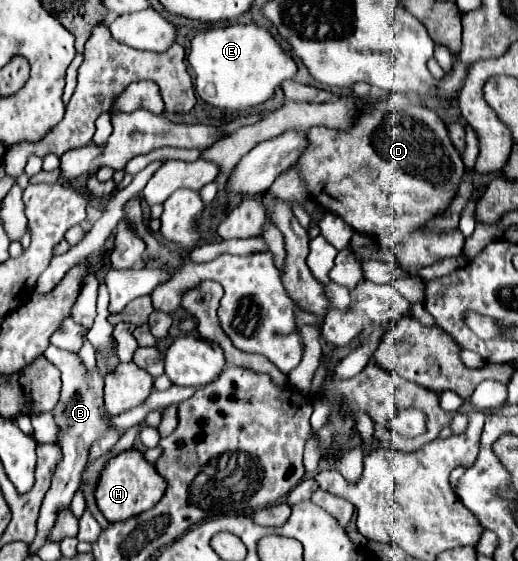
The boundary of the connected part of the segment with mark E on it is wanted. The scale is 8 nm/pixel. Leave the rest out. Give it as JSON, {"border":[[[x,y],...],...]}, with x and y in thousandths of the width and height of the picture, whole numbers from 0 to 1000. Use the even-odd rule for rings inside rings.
{"border":[[[448,43],[378,61],[367,78],[363,114],[375,128],[378,168],[405,189],[448,200],[514,182],[544,146],[564,143],[575,128],[571,107],[552,96],[514,50],[494,43]]]}

